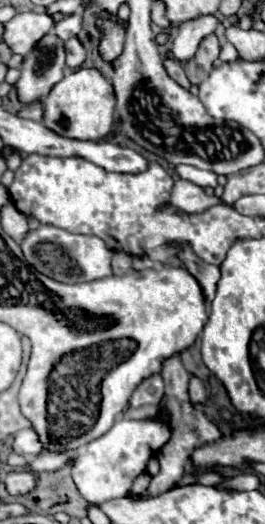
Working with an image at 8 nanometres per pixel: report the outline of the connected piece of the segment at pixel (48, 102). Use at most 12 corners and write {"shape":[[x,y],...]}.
{"shape":[[80,67],[44,97],[44,125],[98,141],[114,123],[114,89]]}

